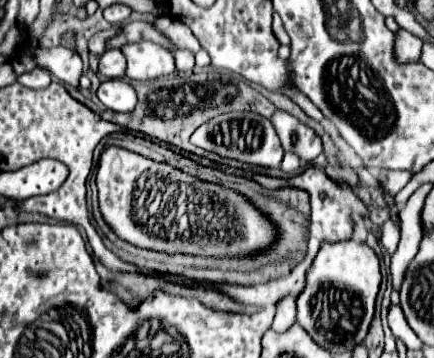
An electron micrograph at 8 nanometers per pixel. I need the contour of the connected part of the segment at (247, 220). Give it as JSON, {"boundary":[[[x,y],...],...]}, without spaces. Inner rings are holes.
{"boundary":[[[131,151],[127,157],[127,171],[97,171],[97,188],[99,209],[105,221],[121,239],[137,247],[207,257],[243,257],[275,241],[275,227],[259,211],[247,205],[247,199],[239,193],[221,189],[219,185],[203,183],[165,163],[145,159]],[[157,179],[163,179],[163,191],[165,180],[171,182],[169,191],[165,191],[165,201],[161,201],[159,207],[161,215],[157,213],[157,205],[153,207],[151,203],[149,207],[147,201],[149,197],[153,197],[153,181]],[[205,205],[207,211],[211,211],[207,215]],[[165,219],[169,219],[169,223],[165,223]]]}

